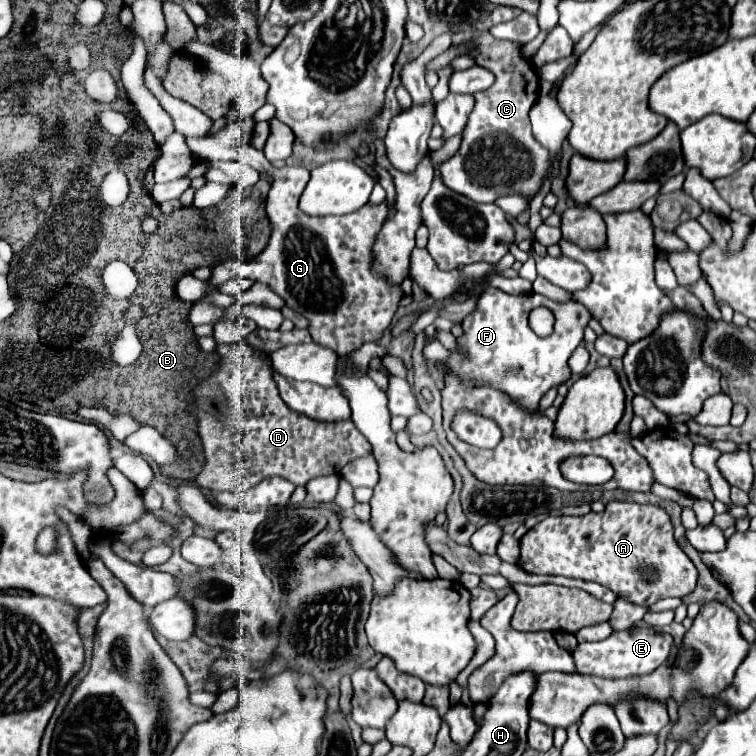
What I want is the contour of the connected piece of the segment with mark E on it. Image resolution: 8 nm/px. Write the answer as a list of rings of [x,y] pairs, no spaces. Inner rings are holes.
[[[650,626],[630,628],[612,632],[608,638],[598,642],[582,642],[572,652],[576,670],[580,674],[592,674],[600,678],[630,678],[630,676],[644,676],[654,672],[658,666],[664,664],[672,646],[672,636],[666,632],[658,632]]]

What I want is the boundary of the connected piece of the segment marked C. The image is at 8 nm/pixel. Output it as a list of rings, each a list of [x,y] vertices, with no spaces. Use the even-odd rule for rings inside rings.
[[[490,34],[472,38],[476,50],[470,52],[476,64],[490,68],[496,82],[478,94],[476,104],[464,128],[460,150],[442,164],[442,182],[446,188],[460,192],[474,202],[494,202],[504,194],[536,194],[540,180],[548,168],[548,150],[536,142],[530,130],[528,112],[538,98],[538,76],[530,68],[530,62],[522,56],[522,46],[508,40],[496,40]],[[472,154],[472,170],[470,170]]]

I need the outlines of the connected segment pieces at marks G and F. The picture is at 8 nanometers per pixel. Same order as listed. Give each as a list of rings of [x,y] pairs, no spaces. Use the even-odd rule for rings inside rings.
[[[284,166],[284,168],[272,168],[270,170],[270,176],[274,178],[274,182],[272,182],[272,188],[270,188],[270,192],[268,192],[268,200],[266,200],[266,214],[268,214],[268,220],[270,220],[270,240],[268,240],[268,244],[266,244],[266,248],[256,256],[256,258],[252,258],[252,260],[248,260],[248,262],[242,262],[240,264],[240,268],[238,268],[238,274],[234,274],[234,276],[244,276],[244,278],[250,278],[250,280],[254,280],[254,282],[262,282],[262,284],[268,284],[278,296],[282,296],[284,298],[284,302],[290,306],[290,308],[294,308],[296,312],[300,312],[300,314],[304,314],[308,320],[310,320],[310,334],[312,334],[312,338],[314,338],[314,342],[316,344],[322,344],[322,346],[326,346],[326,348],[332,348],[336,354],[348,354],[348,352],[352,352],[352,350],[356,350],[358,346],[362,346],[364,342],[368,342],[368,340],[376,340],[378,338],[378,334],[382,334],[382,332],[386,332],[388,330],[388,326],[390,326],[390,322],[392,322],[392,318],[394,318],[394,314],[396,314],[396,310],[398,310],[398,304],[400,304],[400,300],[402,300],[402,296],[404,296],[404,292],[402,292],[402,288],[398,286],[398,284],[390,284],[388,280],[384,280],[382,276],[378,276],[376,272],[374,272],[374,238],[378,236],[378,232],[380,232],[380,228],[382,228],[382,220],[386,218],[386,202],[384,204],[380,204],[380,206],[370,206],[370,204],[366,204],[366,208],[360,208],[358,212],[352,212],[350,216],[326,216],[326,218],[314,218],[314,216],[306,216],[304,212],[300,212],[300,208],[298,208],[298,198],[300,198],[300,194],[302,194],[302,190],[306,188],[306,184],[308,184],[308,180],[310,180],[310,172],[306,170],[306,168],[302,168],[302,166]]]
[[[486,288],[480,296],[476,310],[462,320],[464,334],[456,338],[460,350],[452,350],[446,360],[436,362],[438,370],[460,376],[464,386],[490,386],[510,396],[510,400],[522,400],[526,412],[538,412],[542,396],[560,382],[570,378],[568,358],[584,338],[584,328],[590,320],[590,312],[578,302],[554,302],[542,294],[530,292],[526,296],[512,296],[498,288]],[[546,306],[552,310],[556,322],[554,332],[546,338],[538,336],[528,326],[530,310]]]

